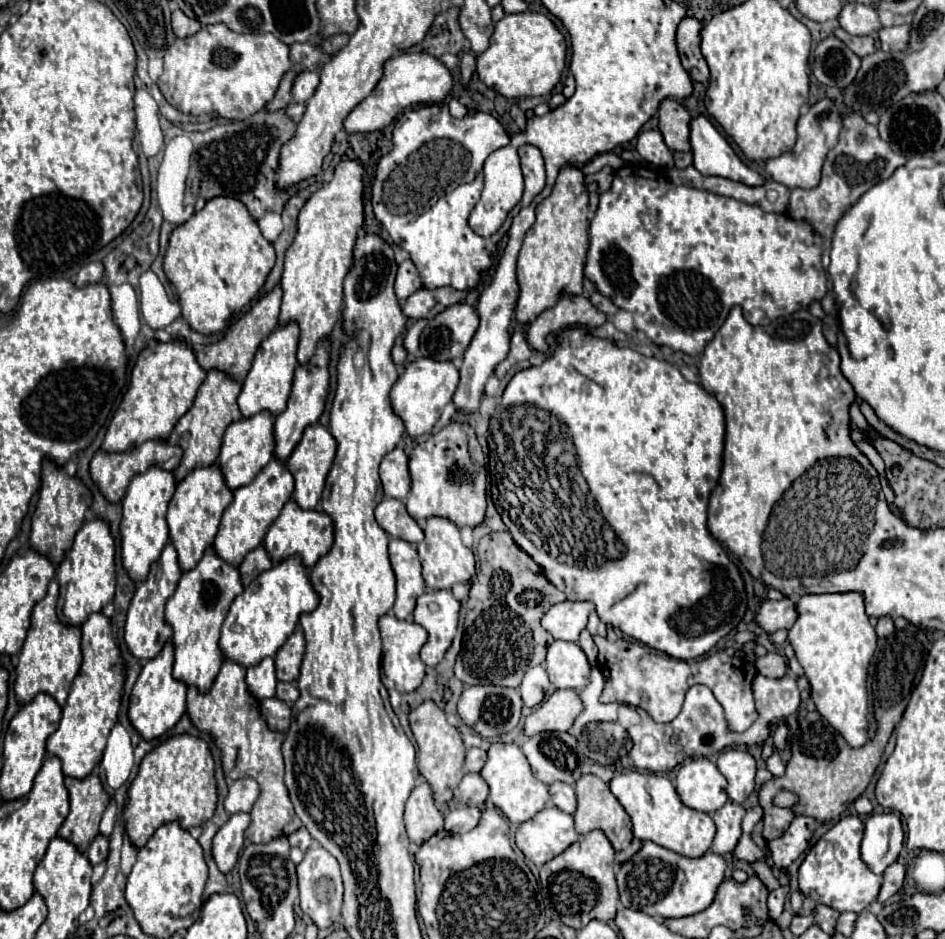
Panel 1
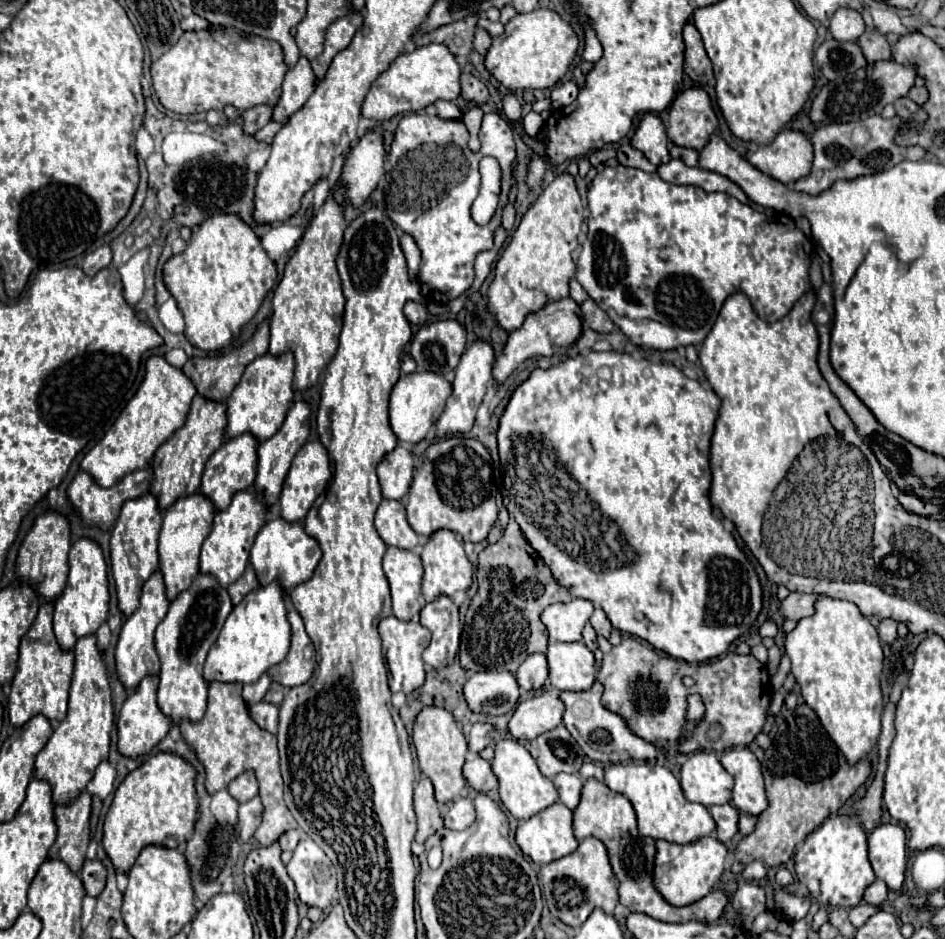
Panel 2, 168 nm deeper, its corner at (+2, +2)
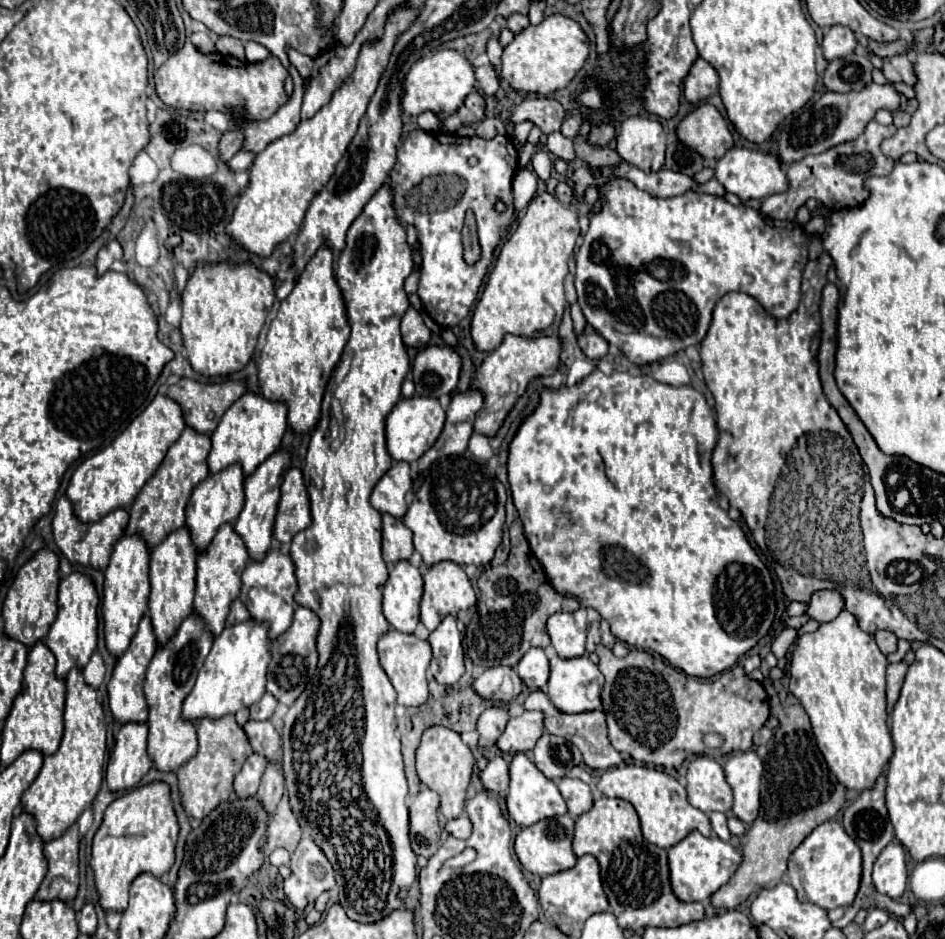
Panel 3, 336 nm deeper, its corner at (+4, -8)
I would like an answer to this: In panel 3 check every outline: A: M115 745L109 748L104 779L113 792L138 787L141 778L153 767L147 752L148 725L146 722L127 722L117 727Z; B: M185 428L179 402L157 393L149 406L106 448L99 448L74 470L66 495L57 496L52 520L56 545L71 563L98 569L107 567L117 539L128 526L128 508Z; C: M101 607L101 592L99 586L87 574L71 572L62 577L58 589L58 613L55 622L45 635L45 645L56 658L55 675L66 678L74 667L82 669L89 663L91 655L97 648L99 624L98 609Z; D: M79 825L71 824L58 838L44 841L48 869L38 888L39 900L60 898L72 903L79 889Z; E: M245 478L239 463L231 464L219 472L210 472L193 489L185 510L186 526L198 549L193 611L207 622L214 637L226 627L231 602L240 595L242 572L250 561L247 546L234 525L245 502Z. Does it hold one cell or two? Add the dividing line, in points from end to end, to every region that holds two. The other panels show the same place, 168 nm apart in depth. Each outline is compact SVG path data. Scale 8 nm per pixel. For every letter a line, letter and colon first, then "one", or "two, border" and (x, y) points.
A: one
B: two, border (66, 495), (74, 513), (82, 521), (94, 521), (115, 507), (127, 509)
C: one
D: one
E: two, border (233, 523), (226, 521), (217, 530), (208, 544), (198, 551)

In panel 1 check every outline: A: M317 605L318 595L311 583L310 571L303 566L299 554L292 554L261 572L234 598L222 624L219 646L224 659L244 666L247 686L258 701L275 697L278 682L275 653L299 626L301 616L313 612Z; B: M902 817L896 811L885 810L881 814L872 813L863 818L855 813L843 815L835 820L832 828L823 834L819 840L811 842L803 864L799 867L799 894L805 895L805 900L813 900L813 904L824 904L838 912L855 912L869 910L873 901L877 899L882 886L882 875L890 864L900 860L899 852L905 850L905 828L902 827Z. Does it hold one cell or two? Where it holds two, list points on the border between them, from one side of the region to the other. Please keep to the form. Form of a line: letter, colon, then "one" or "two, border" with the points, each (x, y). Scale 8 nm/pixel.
A: two, border (273, 657), (268, 655), (255, 665), (245, 668)
B: two, border (863, 818), (863, 832), (859, 845), (860, 856), (874, 873), (881, 875)

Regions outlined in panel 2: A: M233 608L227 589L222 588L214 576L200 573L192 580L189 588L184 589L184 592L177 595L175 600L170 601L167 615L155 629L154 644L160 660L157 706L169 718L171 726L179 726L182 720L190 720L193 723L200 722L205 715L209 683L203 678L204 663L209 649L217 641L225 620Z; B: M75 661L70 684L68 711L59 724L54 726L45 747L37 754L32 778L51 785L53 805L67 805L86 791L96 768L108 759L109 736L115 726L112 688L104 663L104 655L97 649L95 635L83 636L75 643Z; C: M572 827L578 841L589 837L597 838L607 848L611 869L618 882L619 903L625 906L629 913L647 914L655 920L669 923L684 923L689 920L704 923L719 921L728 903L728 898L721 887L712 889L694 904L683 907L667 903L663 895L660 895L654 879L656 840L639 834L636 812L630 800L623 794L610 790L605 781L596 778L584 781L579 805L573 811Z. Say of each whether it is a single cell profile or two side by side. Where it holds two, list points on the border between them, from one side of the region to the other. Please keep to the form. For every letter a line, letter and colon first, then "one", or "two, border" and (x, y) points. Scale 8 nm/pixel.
A: one
B: one
C: one

